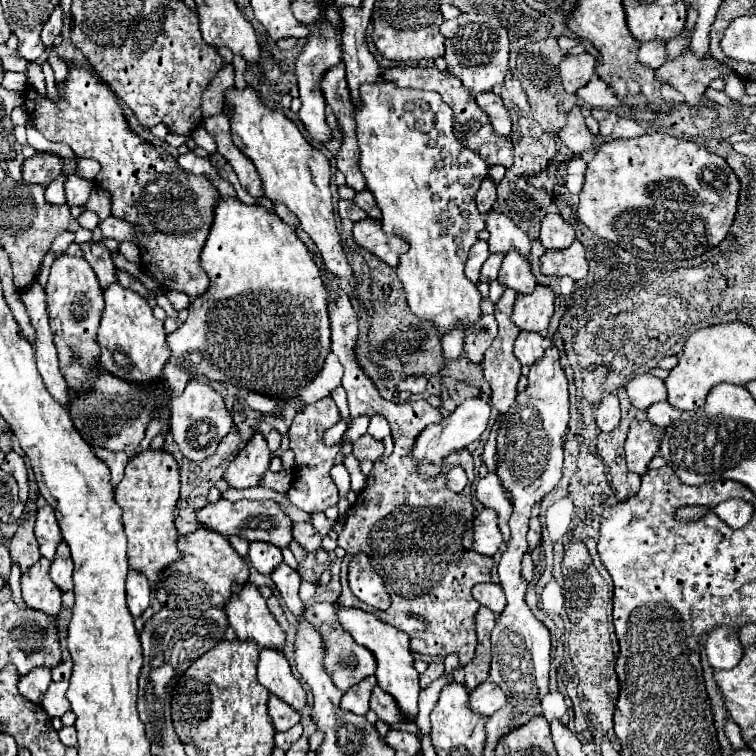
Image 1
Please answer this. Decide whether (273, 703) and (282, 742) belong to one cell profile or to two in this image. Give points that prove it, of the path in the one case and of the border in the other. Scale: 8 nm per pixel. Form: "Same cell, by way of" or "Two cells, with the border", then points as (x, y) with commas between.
Two cells, with the border (275, 733), (287, 732), (288, 730), (290, 730), (290, 728), (292, 728), (292, 726), (295, 726), (296, 724), (300, 723)

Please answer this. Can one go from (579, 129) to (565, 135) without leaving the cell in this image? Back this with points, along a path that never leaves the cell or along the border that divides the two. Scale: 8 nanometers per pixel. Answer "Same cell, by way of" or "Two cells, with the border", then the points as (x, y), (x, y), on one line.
Same cell, by way of (572, 131)

